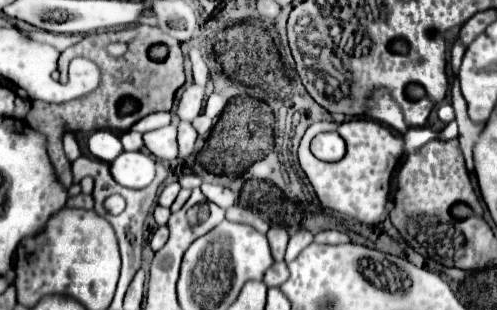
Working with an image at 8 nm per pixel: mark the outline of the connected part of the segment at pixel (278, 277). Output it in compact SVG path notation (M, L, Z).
M274 262L274 264L268 268L268 272L264 274L264 284L266 284L268 288L280 286L280 284L284 284L284 282L288 280L288 276L290 276L290 272L288 272L286 262Z

